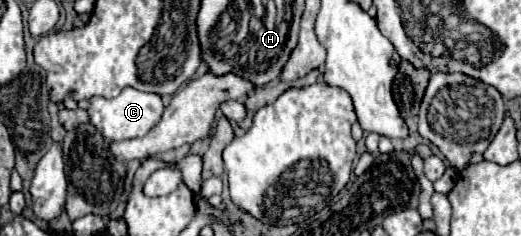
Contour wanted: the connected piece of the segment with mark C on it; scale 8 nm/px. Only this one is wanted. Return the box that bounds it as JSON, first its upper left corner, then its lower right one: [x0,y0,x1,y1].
[89,88,163,142]

